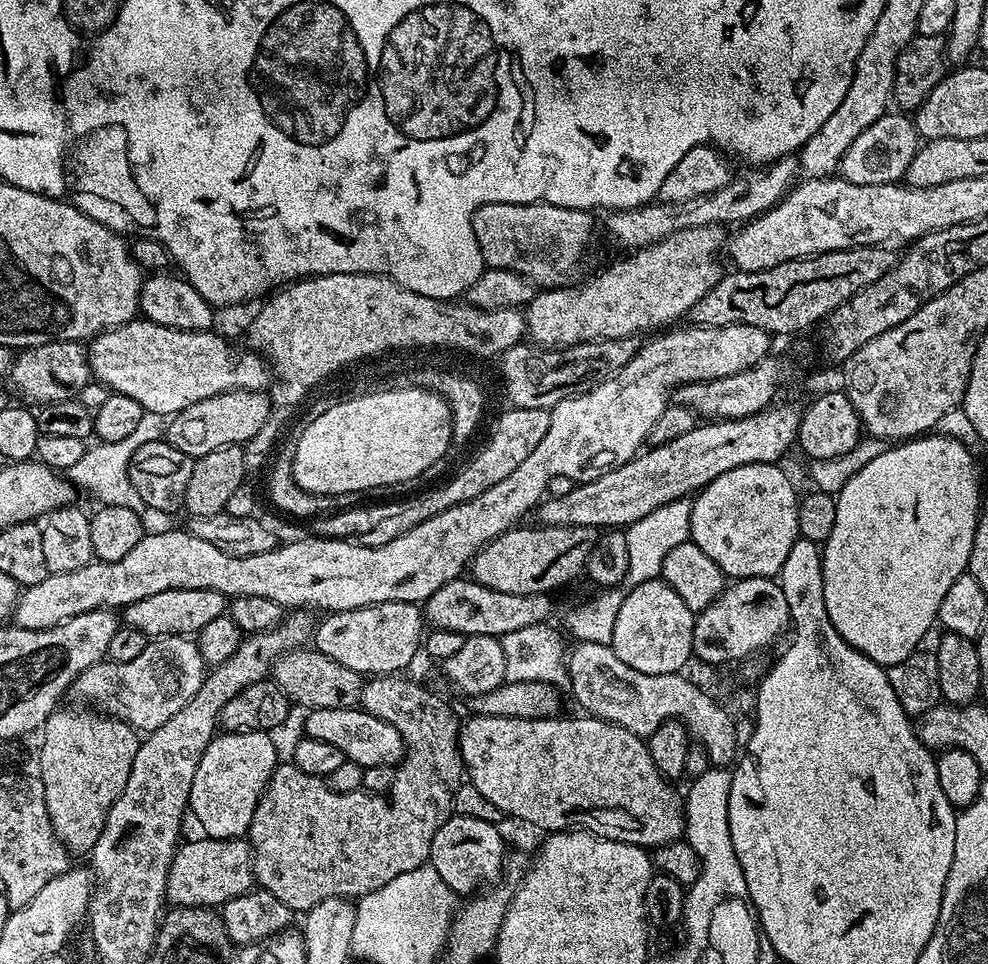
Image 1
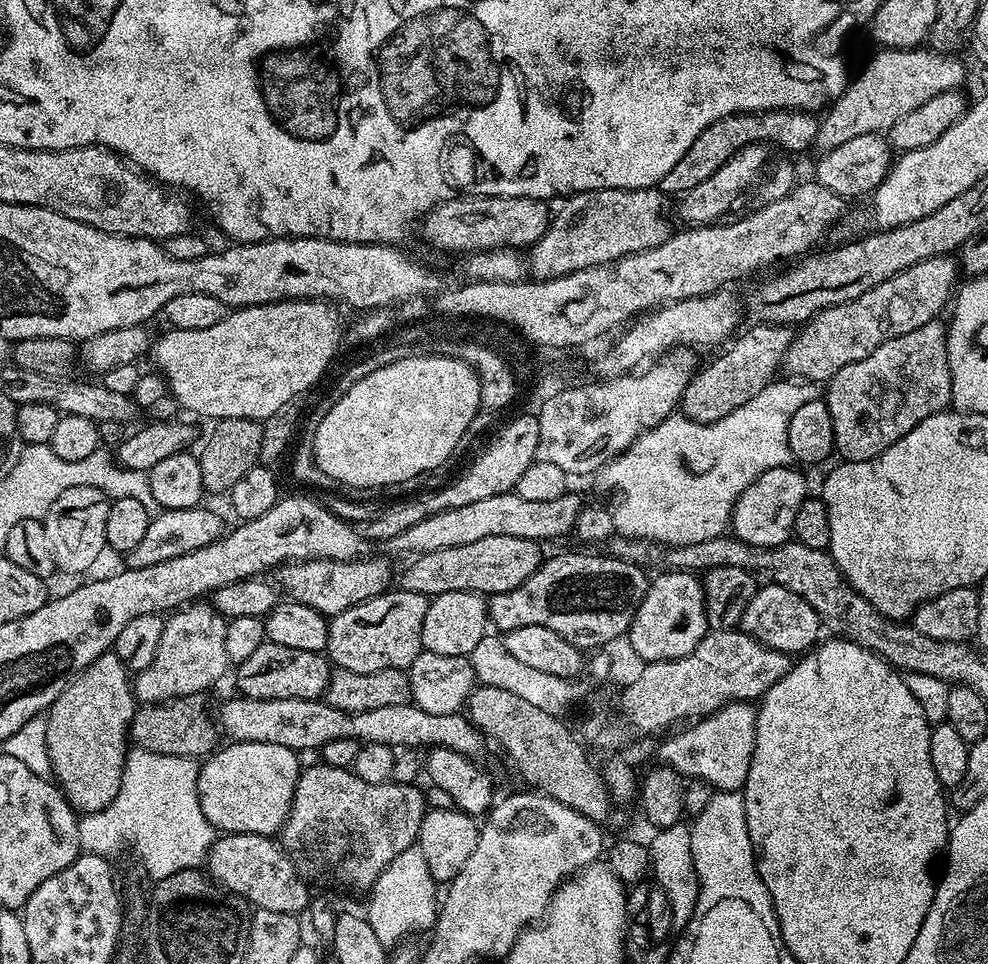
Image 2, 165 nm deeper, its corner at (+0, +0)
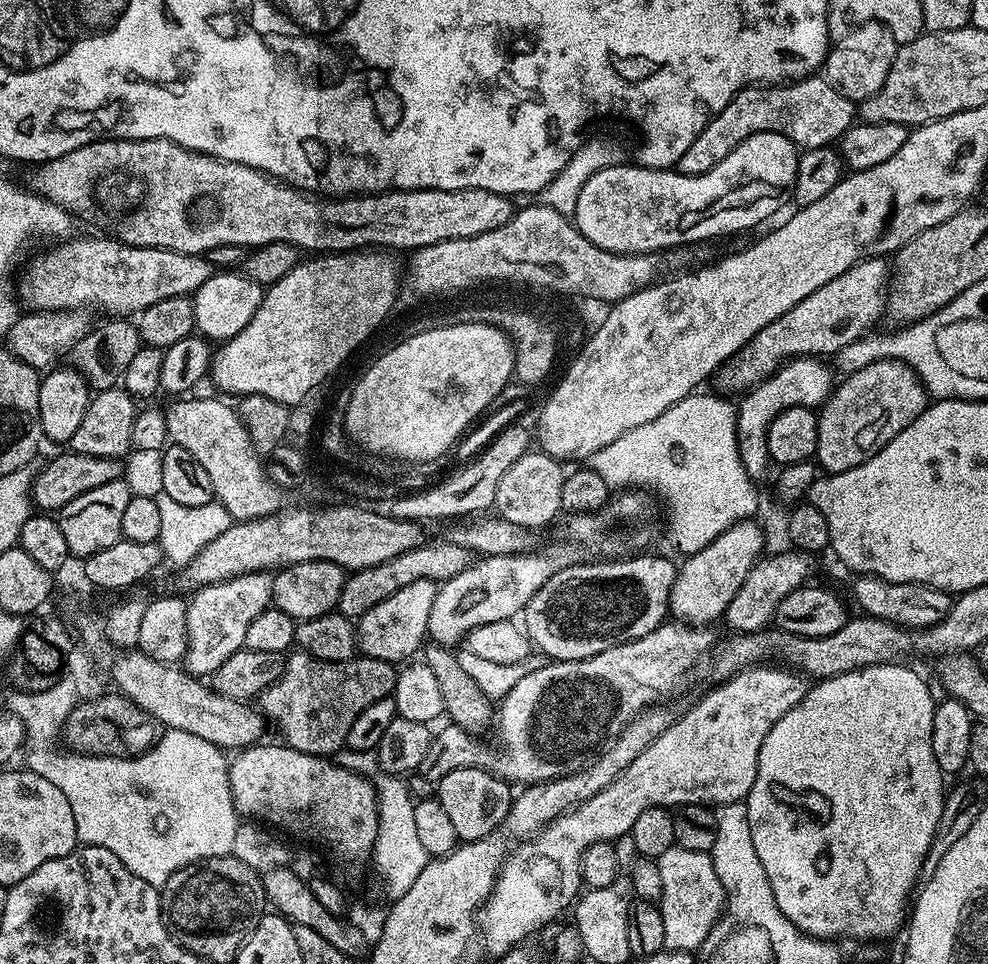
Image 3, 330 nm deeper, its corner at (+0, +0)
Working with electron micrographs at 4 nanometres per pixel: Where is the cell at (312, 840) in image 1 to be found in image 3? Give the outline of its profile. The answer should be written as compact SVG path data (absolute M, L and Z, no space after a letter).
M299 650L293 651L288 658L284 669L260 693L258 708L265 717L276 719L284 735L281 736L283 743L299 752L315 749L316 732L347 734L350 726L354 726L354 718L358 718L366 706L374 706L374 702L391 696L396 688L397 669L387 660L360 654L351 660L330 662Z

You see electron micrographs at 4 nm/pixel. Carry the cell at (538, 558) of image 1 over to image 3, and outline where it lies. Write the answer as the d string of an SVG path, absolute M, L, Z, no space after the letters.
M425 542L419 548L406 550L406 554L398 554L398 558L390 558L390 562L355 569L345 579L342 586L338 611L343 616L359 618L362 614L366 614L366 610L378 606L378 602L386 602L390 594L398 594L402 586L410 586L410 582L422 582L423 580L443 582L454 578L454 574L462 574L462 570L466 570L473 563L473 553L467 552L462 546L447 542L441 542L441 544Z

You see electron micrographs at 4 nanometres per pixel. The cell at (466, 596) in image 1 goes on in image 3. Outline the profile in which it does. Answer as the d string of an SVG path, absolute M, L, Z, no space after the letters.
M652 554L575 564L566 570L558 570L558 574L551 576L522 609L522 627L528 633L529 641L535 647L537 644L541 648L539 651L549 661L555 662L590 658L594 654L602 654L602 650L610 650L610 646L618 646L622 642L642 638L642 634L650 634L650 630L665 623L669 615L670 590L674 586L678 564L664 556L648 555Z

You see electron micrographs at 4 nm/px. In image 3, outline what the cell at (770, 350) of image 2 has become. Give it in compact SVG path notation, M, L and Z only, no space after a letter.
M884 258L863 260L850 266L846 274L830 278L826 286L818 286L814 294L806 294L798 306L790 306L782 318L774 318L770 326L758 330L746 346L742 346L721 368L716 369L715 391L720 394L745 394L774 375L789 360L835 357L842 346L850 346L850 342L871 333L875 329L872 327L882 320L888 302L889 283L890 264Z

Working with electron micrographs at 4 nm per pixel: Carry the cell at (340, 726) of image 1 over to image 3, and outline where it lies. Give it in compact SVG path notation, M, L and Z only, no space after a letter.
M463 768L450 770L446 778L436 784L435 799L439 800L442 810L450 817L457 841L480 840L490 834L506 818L512 805L514 792L507 780L500 780L485 768Z

